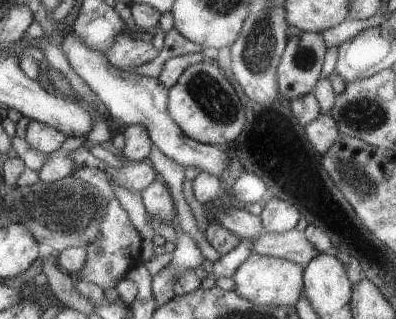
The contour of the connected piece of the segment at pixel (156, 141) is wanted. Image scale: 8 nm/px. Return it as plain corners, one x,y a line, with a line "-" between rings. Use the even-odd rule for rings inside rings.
73,29
64,33
61,44
70,65
109,109
113,121
117,124
123,124
123,126
144,126
148,130
149,138
153,144
163,154
182,164
184,168
194,166
200,172
203,171
216,177
226,171
229,160
227,148
197,142
179,128
168,111
168,88
158,78
126,71
124,68
115,68
105,53
88,47

